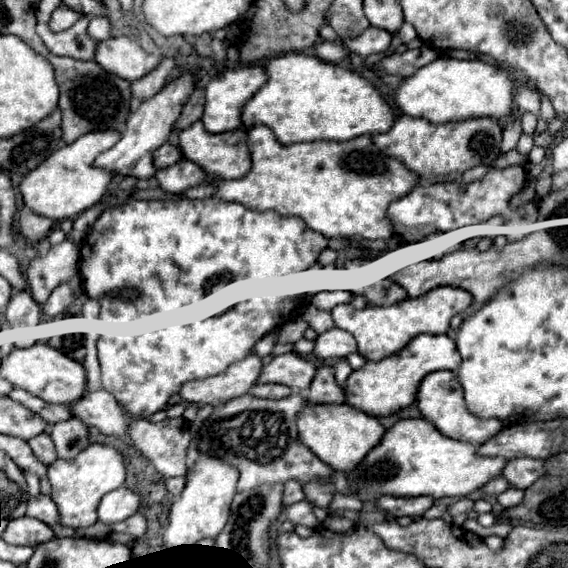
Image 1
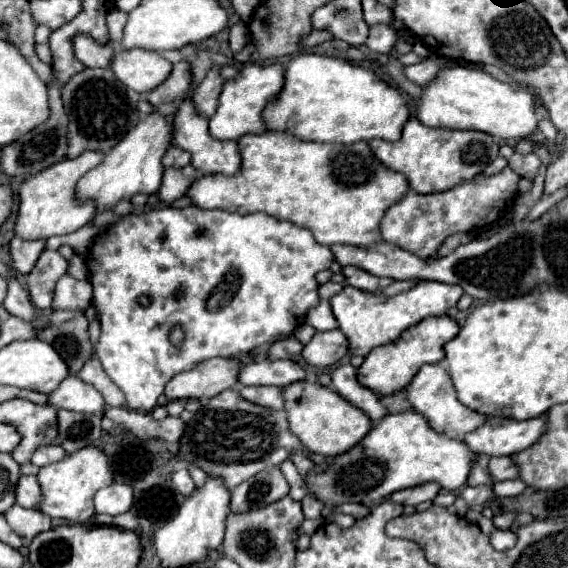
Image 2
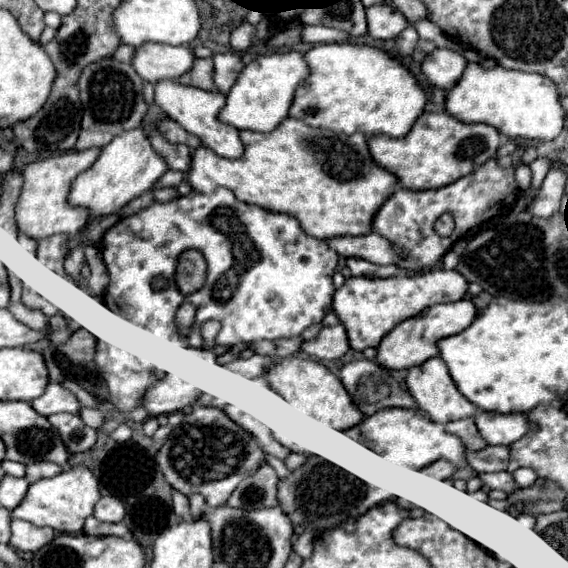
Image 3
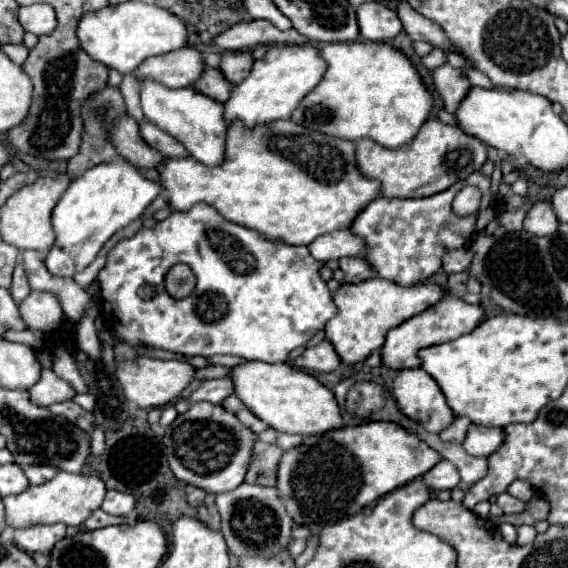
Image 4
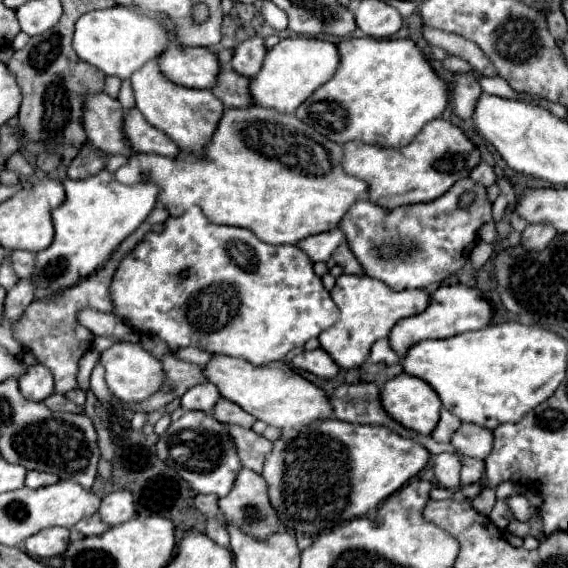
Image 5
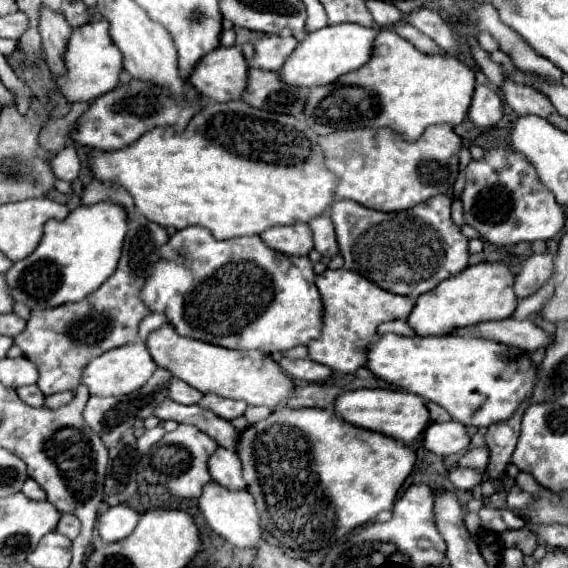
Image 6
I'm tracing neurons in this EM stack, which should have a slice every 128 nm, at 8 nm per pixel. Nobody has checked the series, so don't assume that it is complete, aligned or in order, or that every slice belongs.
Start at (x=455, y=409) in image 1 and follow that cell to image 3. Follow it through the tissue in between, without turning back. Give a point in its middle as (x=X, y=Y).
(x=431, y=384)

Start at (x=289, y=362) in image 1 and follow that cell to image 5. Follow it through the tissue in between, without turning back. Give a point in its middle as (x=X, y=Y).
(x=204, y=397)

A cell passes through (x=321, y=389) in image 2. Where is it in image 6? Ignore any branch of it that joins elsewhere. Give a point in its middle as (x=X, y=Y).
(x=250, y=376)

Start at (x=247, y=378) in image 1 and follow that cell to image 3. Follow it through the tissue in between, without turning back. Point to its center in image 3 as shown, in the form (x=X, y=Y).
(x=180, y=389)

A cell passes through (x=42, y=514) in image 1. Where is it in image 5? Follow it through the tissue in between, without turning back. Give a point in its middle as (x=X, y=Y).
(x=5, y=478)

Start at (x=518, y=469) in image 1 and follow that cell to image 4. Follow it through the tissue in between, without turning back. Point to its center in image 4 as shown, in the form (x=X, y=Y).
(x=472, y=469)

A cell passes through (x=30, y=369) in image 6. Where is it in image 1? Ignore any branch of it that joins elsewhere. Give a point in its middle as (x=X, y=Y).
(x=99, y=409)

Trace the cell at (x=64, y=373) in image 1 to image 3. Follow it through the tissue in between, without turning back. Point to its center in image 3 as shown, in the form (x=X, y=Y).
(x=15, y=373)

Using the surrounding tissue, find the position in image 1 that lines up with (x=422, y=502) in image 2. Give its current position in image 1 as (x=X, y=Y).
(x=423, y=508)

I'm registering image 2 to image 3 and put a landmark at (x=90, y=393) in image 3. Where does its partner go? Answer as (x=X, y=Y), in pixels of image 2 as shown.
(x=96, y=384)

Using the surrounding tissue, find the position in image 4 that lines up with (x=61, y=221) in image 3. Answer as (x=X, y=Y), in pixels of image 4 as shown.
(x=54, y=231)

